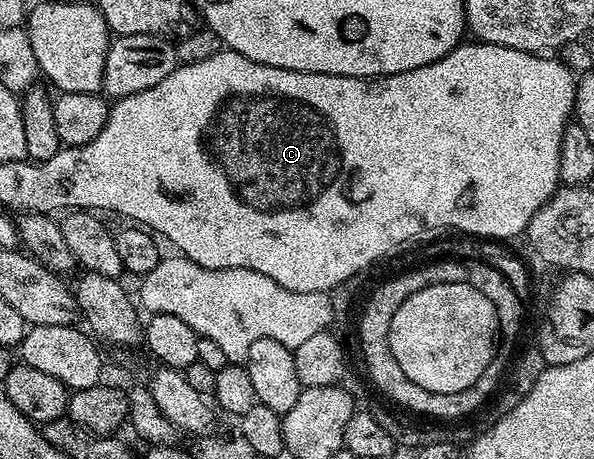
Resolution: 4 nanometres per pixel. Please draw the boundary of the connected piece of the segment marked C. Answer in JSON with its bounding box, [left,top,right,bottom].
[16,41,578,293]

